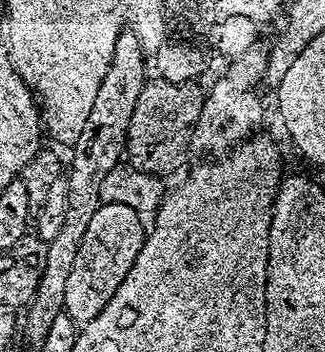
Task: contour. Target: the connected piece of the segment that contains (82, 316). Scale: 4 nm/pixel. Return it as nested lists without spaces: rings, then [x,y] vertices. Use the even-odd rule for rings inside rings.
[[[104,203],[92,213],[84,237],[80,237],[80,249],[76,249],[76,261],[72,261],[72,273],[68,273],[68,285],[64,285],[64,311],[73,323],[81,325],[92,321],[100,309],[116,293],[120,281],[128,273],[144,238],[143,216],[128,205]]]

